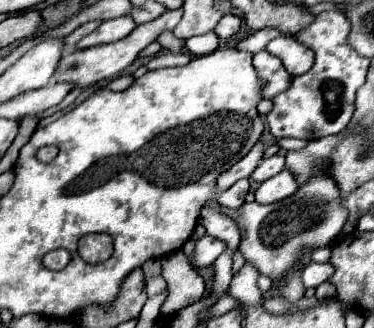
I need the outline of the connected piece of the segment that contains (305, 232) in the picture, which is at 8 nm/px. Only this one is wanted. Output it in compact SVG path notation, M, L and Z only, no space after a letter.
M318 172L308 184L298 188L290 198L274 204L242 204L240 208L222 208L218 202L208 202L206 206L218 210L220 214L234 220L240 228L240 254L250 262L260 274L276 280L282 278L288 268L298 260L300 252L306 248L328 246L342 230L348 212L340 206L342 196L334 180L326 172Z

